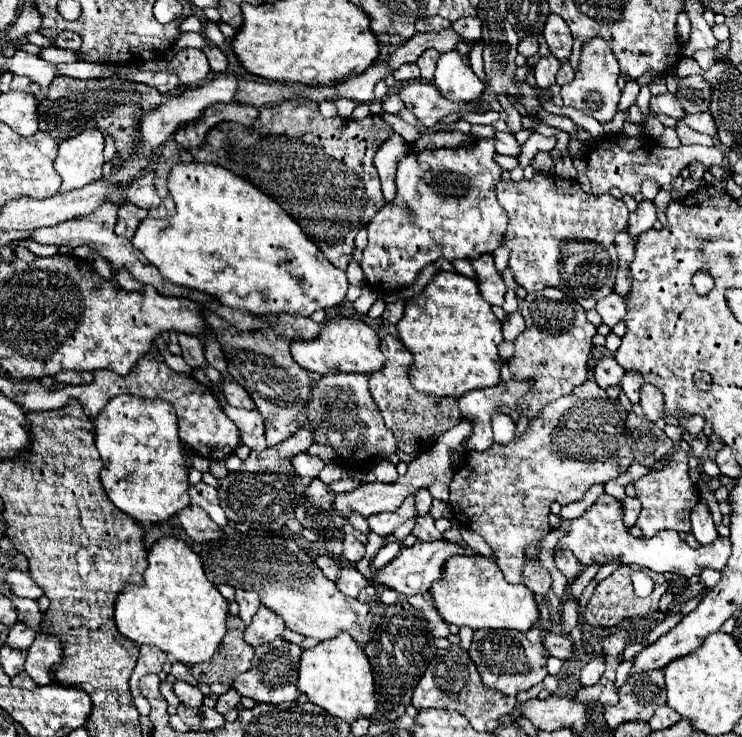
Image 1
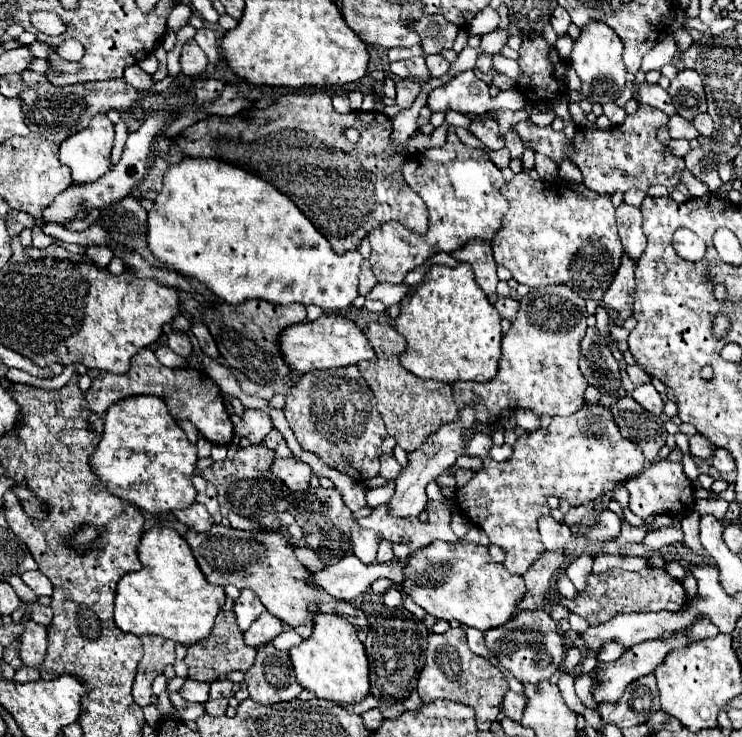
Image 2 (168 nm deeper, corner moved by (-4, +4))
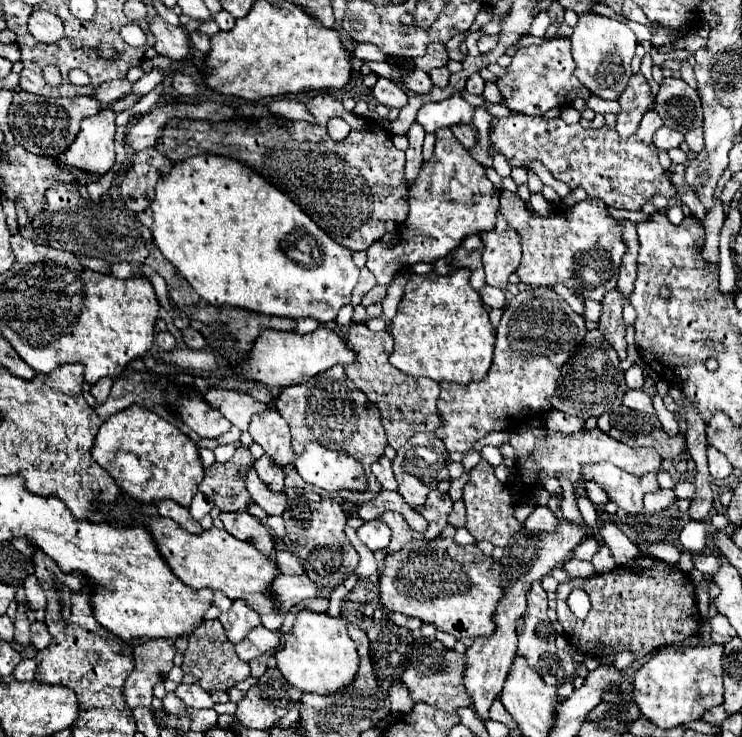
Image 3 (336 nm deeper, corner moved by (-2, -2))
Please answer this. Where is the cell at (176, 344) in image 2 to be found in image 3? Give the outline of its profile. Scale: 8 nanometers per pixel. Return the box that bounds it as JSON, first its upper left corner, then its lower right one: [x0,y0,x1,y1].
[155,332,175,352]

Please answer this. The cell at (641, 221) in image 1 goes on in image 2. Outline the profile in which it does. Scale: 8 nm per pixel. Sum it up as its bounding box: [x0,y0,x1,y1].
[617,204,647,260]

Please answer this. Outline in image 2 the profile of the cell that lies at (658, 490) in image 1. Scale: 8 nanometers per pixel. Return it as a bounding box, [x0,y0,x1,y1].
[627,460,695,520]

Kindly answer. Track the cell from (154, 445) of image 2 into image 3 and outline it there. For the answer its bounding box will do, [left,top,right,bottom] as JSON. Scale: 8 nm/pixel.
[91,406,205,508]

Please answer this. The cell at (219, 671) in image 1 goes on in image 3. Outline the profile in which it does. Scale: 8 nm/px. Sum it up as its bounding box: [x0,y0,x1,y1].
[181,620,249,690]

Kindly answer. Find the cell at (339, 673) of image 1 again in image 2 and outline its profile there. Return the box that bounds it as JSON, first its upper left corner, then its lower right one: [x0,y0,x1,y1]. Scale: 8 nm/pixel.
[289,616,369,704]

